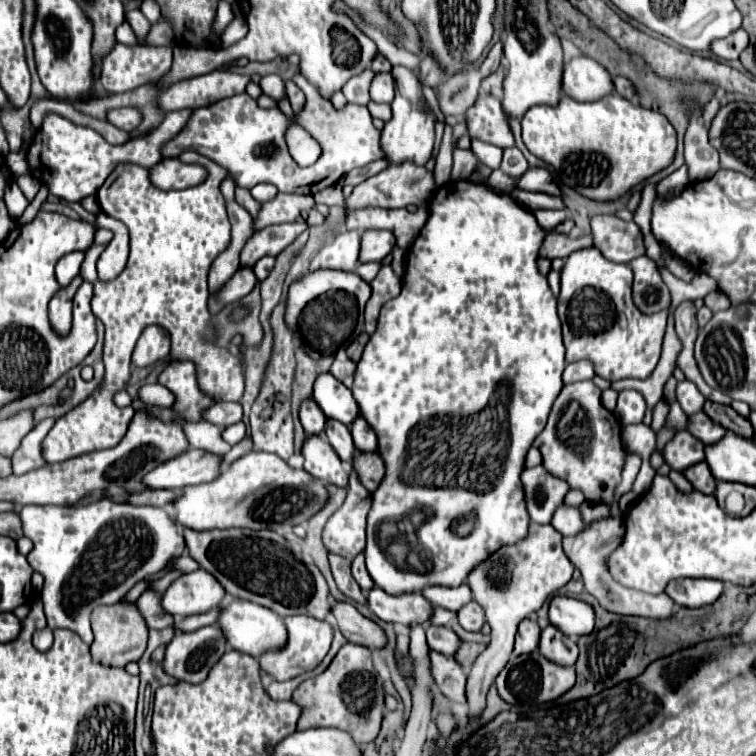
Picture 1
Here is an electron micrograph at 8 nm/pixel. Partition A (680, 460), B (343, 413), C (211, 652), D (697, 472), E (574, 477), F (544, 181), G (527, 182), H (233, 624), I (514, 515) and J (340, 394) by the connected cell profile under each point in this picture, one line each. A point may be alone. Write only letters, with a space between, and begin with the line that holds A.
A
B J
C
D
E
F G
H
I

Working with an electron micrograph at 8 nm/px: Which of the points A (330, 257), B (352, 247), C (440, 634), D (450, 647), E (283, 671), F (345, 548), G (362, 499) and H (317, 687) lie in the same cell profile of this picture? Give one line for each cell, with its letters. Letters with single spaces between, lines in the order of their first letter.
A B
C D
E
F G
H

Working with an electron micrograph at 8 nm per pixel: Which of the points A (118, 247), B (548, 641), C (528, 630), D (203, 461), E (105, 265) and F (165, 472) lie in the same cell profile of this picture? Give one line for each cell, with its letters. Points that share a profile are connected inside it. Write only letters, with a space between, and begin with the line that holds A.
A E
B
C
D F

